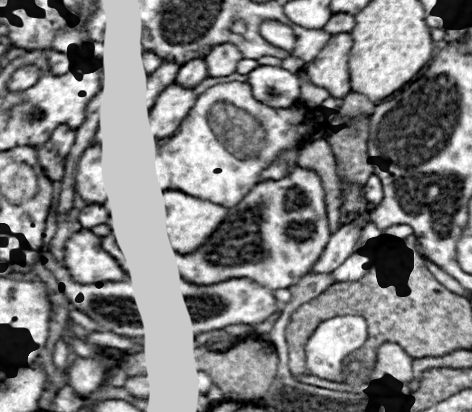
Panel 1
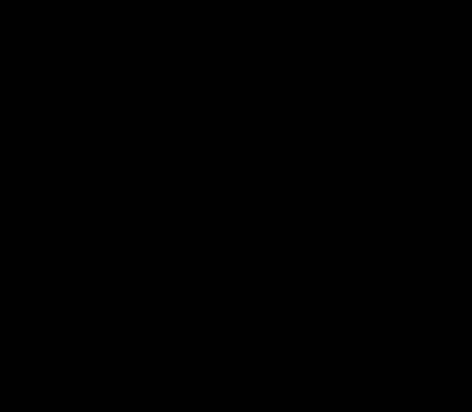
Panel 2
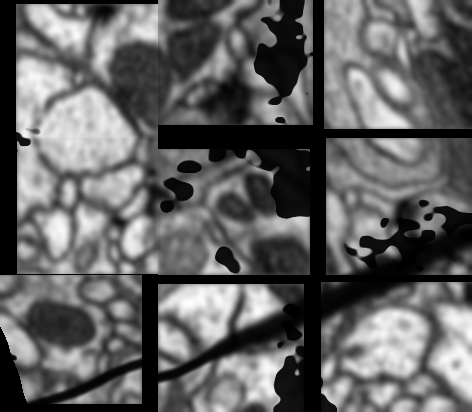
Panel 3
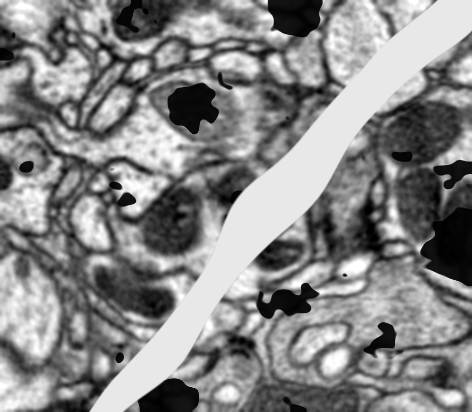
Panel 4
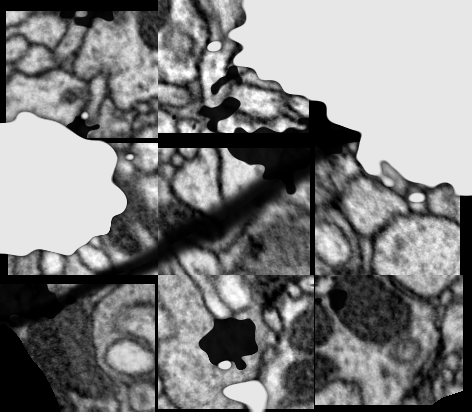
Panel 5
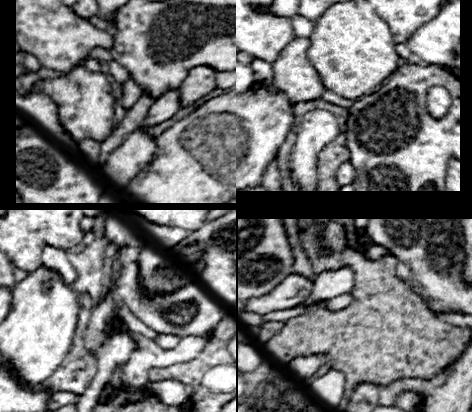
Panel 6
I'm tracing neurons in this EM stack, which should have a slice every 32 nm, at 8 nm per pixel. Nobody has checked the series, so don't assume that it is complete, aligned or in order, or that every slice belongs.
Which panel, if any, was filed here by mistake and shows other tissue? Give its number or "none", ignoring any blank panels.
none

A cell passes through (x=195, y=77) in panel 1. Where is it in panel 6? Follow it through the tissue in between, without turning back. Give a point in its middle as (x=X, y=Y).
(x=168, y=106)

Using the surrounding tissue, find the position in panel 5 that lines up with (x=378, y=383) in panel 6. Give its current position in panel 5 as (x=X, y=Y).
(x=165, y=392)

